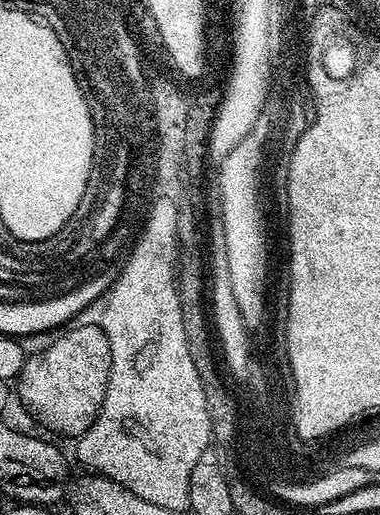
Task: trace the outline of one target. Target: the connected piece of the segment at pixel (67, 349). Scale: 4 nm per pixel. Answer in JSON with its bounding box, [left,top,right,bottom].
[17,324,111,439]

